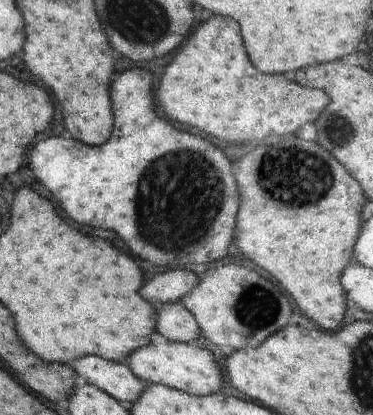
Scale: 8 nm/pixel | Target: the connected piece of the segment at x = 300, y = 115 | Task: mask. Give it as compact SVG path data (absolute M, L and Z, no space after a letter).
M228 16L208 18L194 30L194 34L186 40L186 44L178 48L172 62L164 68L164 74L160 78L160 86L156 92L156 100L172 122L198 128L204 134L210 134L224 142L234 142L234 144L264 138L270 134L282 136L288 132L296 132L300 126L314 122L328 104L328 96L322 90L296 86L284 76L278 76L278 74L264 76L258 70L254 70L254 66L250 64L244 52L238 24Z

